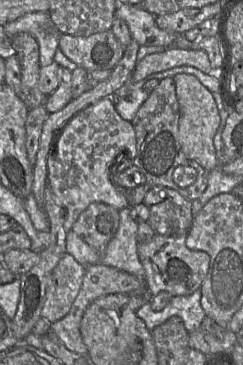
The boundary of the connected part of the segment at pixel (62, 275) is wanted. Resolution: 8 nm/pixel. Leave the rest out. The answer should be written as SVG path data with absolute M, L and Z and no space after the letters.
M67 252L52 271L41 317L53 323L65 317L77 297L86 267Z

